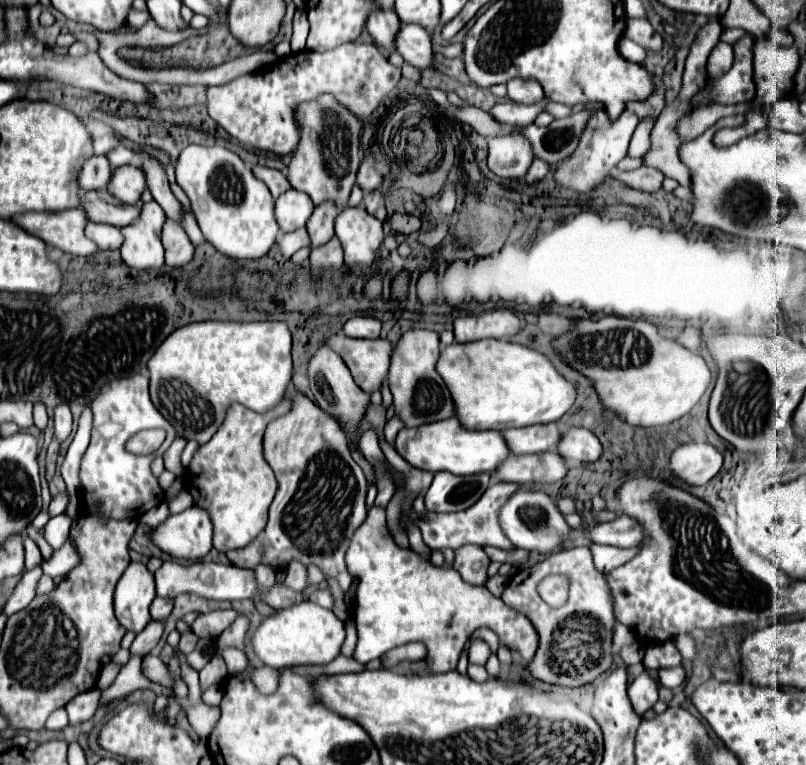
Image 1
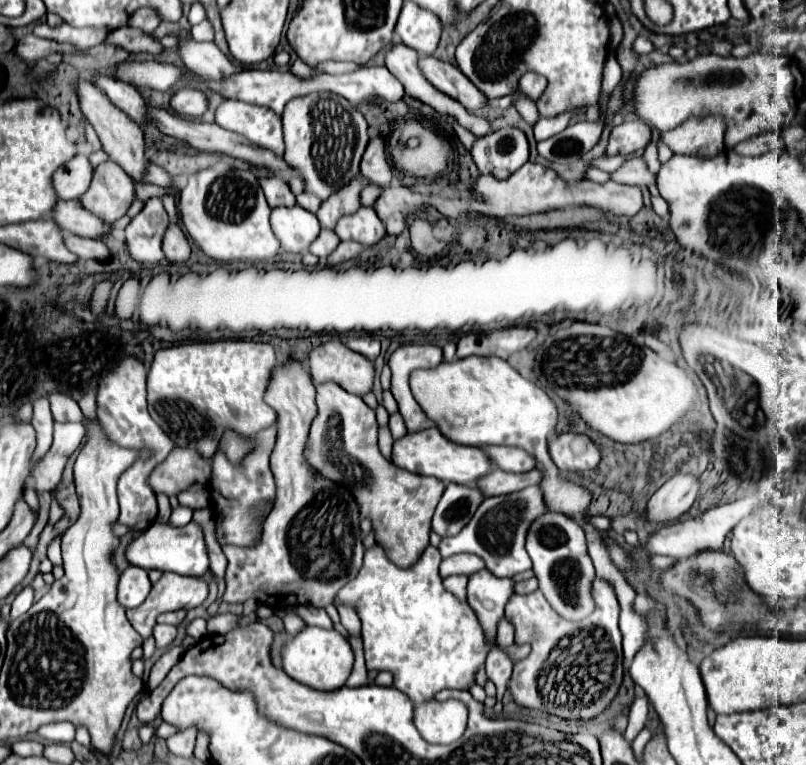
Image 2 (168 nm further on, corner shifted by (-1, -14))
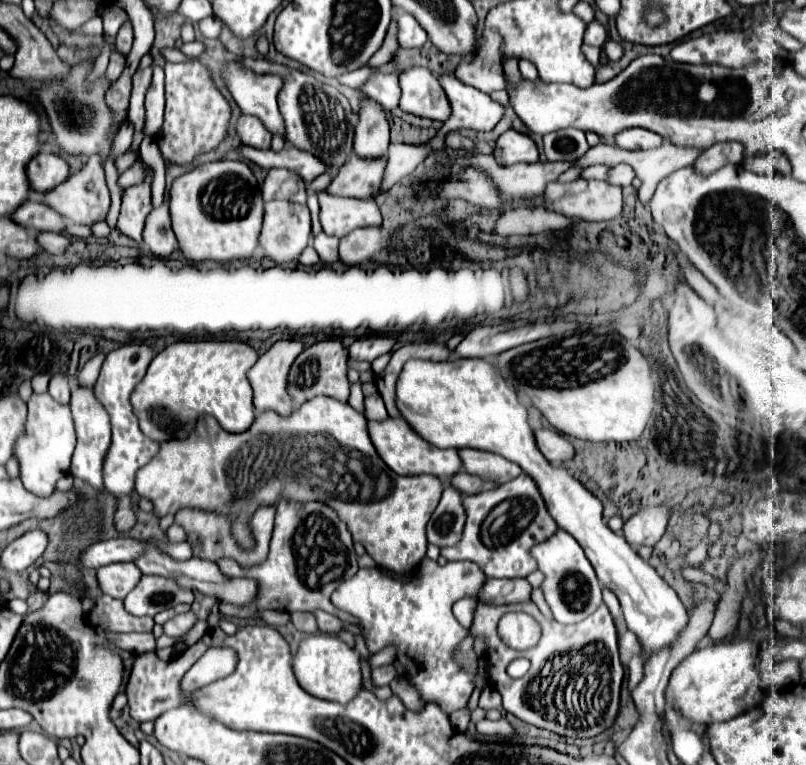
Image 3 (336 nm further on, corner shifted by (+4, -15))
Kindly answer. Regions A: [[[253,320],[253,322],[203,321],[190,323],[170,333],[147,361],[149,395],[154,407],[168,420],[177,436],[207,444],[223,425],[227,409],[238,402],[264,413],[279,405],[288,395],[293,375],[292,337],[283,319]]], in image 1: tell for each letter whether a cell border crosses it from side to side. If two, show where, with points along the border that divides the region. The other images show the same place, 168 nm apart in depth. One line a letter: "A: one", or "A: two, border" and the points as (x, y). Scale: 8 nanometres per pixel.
A: one

